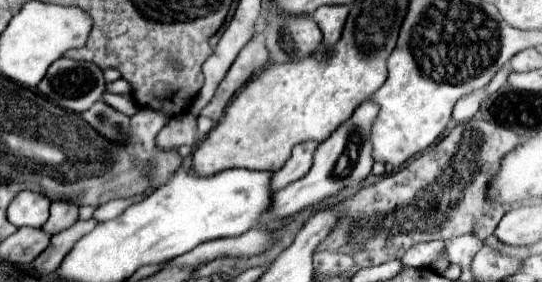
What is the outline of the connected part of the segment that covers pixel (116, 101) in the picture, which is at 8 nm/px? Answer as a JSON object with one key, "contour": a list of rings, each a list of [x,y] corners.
{"contour":[[[104,93],[104,99],[108,105],[112,105],[114,109],[126,113],[126,115],[134,115],[134,111],[138,111],[138,105],[134,101],[132,95],[114,95],[114,93]]]}

